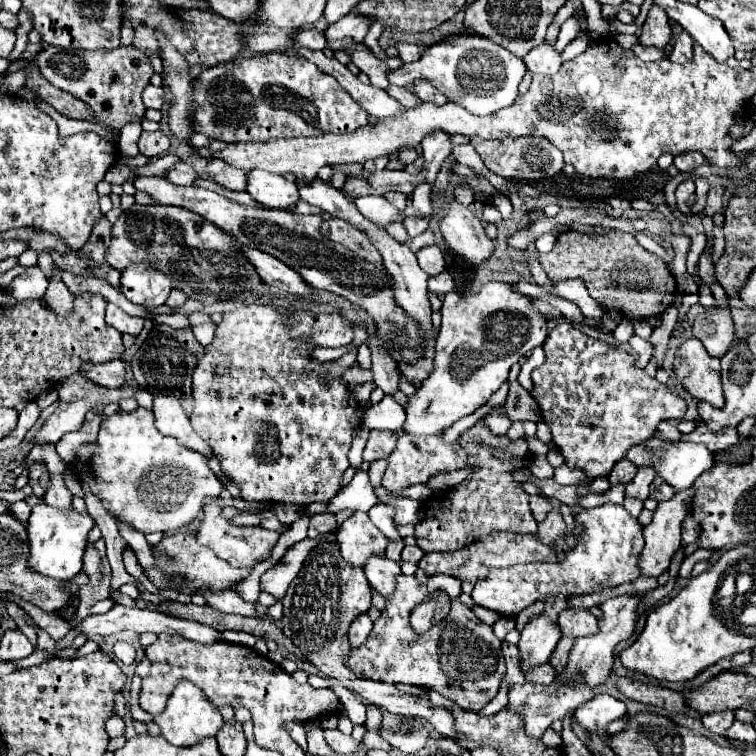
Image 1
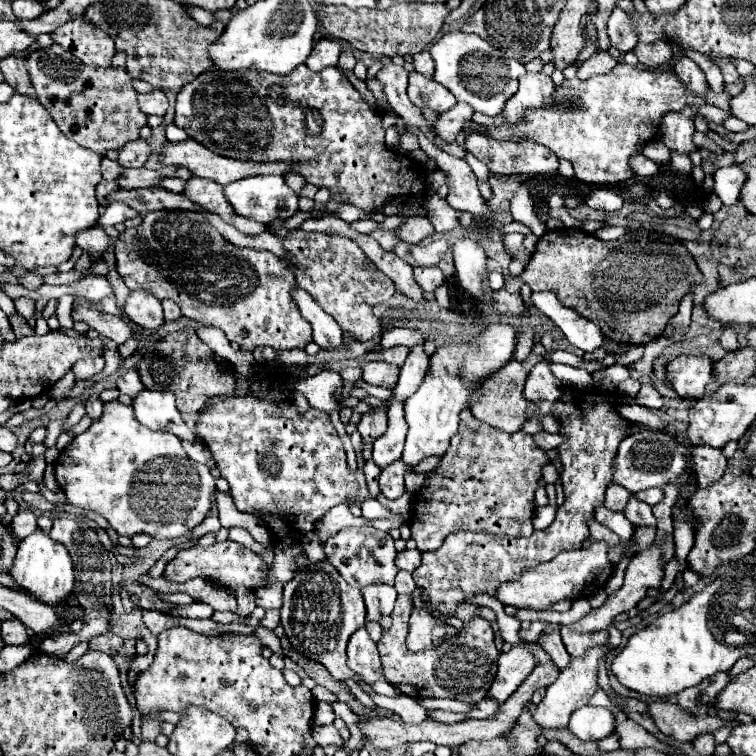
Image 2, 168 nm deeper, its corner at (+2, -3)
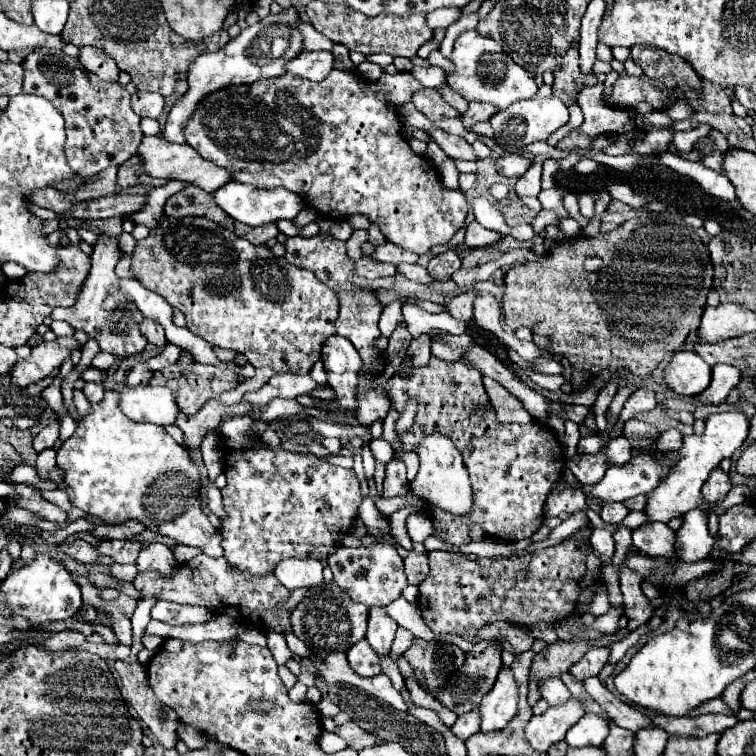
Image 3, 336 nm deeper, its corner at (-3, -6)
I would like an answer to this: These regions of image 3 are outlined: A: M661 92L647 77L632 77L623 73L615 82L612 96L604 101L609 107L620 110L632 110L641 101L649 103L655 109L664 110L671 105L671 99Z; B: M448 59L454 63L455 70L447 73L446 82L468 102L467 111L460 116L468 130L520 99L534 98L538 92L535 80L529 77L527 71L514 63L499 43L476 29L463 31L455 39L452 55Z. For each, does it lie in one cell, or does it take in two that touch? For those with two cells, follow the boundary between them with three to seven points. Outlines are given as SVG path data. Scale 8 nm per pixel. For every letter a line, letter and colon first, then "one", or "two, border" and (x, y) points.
A: one
B: two, border (468, 102), (471, 100), (483, 101), (492, 103), (500, 109)

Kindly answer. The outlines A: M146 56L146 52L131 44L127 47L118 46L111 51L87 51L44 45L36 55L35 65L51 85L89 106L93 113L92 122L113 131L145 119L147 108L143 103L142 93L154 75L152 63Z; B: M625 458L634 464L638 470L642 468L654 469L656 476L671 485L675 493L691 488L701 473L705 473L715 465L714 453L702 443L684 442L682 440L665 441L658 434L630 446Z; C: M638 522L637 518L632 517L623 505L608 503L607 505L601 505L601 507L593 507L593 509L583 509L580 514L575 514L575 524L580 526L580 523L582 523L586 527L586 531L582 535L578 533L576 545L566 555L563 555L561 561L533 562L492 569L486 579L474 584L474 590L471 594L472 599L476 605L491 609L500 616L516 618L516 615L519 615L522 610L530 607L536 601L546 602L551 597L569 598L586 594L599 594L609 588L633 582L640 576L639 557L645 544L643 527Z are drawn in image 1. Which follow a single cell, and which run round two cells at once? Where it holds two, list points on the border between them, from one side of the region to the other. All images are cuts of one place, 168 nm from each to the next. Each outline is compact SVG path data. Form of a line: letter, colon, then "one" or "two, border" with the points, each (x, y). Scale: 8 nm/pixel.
A: one
B: one
C: one

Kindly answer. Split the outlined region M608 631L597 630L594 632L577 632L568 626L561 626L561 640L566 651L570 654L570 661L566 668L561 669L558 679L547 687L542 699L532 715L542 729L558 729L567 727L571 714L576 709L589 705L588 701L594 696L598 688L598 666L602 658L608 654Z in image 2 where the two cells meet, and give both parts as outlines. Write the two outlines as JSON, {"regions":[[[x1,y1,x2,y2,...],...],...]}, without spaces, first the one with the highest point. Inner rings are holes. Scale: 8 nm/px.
{"regions":[[[561,626,561,640,570,656,581,657,588,648,608,643,608,631,577,632,568,626]],[[608,643,601,646,588,648,581,657,570,657,566,668,561,669,558,679,547,687,544,699,542,699,532,715,533,721,536,721,542,729,558,729,567,727,571,714,576,709,589,705,588,701,594,696,598,688,598,666,602,658,608,654,610,646]]]}

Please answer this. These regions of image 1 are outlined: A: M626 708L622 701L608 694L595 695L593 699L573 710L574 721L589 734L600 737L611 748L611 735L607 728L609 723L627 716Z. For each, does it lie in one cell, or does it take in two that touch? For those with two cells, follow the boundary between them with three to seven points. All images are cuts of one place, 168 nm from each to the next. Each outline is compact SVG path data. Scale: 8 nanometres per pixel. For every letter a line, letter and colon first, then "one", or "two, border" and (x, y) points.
A: one

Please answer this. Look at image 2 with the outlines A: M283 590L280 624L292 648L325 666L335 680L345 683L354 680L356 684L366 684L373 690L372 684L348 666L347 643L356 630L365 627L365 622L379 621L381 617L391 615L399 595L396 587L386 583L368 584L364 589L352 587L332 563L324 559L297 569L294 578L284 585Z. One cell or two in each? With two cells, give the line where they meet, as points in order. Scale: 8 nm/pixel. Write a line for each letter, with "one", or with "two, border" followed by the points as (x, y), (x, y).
A: two, border (361, 589), (366, 612), (365, 618), (367, 620)

